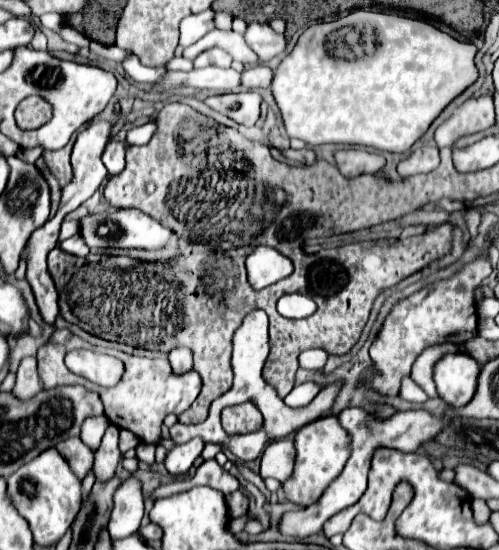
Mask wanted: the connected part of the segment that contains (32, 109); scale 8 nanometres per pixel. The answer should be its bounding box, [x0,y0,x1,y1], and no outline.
[16,96,52,130]

